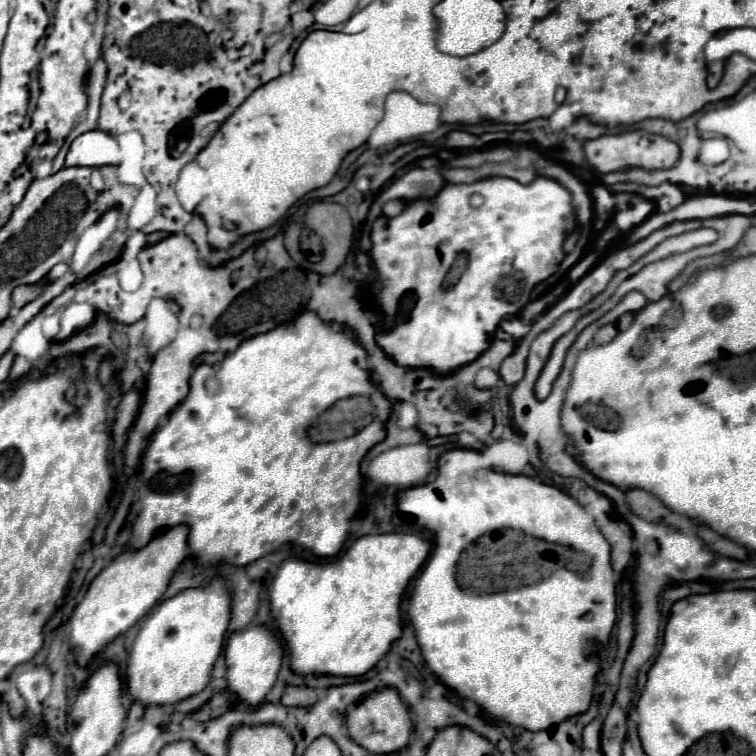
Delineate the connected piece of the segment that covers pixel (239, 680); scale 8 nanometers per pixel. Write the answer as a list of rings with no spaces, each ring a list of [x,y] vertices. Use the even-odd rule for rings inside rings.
[[[252,626],[246,630],[234,632],[234,634],[230,634],[230,638],[226,642],[224,658],[226,658],[228,690],[234,692],[248,706],[262,704],[264,696],[274,686],[276,674],[282,664],[282,646],[276,642],[274,634],[264,626]]]

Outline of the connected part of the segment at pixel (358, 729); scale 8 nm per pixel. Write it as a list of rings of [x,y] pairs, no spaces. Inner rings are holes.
[[[394,688],[372,692],[358,706],[350,708],[346,714],[346,726],[350,738],[372,754],[394,754],[404,750],[412,732],[412,720],[408,716],[408,708]]]

